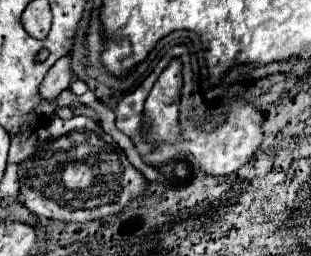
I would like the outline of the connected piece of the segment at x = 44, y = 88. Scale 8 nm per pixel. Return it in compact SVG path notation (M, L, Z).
M62 57L58 63L52 65L52 69L48 71L48 75L44 77L42 85L40 85L40 95L48 101L56 99L60 91L68 89L68 85L72 83L72 57Z

